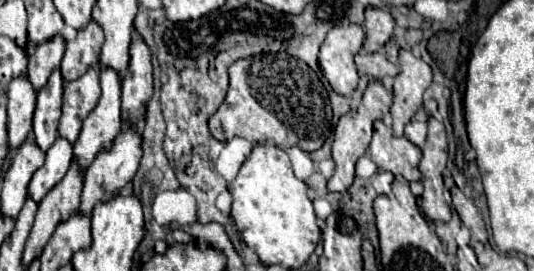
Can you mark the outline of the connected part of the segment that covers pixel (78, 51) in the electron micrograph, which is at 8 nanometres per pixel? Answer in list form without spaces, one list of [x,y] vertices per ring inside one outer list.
[[[89,21],[83,29],[77,31],[73,41],[67,41],[65,55],[61,61],[63,81],[73,81],[87,69],[87,65],[99,61],[99,53],[103,47],[103,29],[97,21]]]

